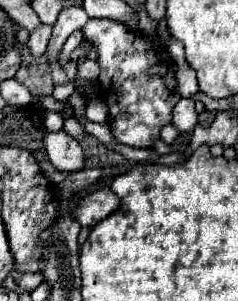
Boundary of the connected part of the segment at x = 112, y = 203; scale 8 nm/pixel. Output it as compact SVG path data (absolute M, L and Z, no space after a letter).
M106 187L100 191L94 191L86 197L80 199L76 209L72 211L72 217L82 225L82 227L92 227L98 221L102 221L104 215L110 215L118 207L118 197Z

